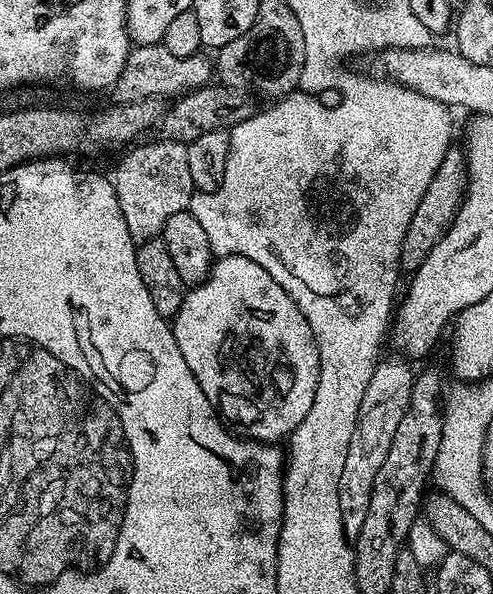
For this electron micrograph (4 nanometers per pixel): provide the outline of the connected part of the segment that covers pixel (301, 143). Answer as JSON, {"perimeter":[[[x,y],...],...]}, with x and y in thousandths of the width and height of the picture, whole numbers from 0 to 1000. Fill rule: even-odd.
{"perimeter":[[[769,130],[769,131],[763,131],[763,133],[761,133],[761,135],[757,135],[757,136],[761,136],[761,138],[757,138],[757,140],[728,140],[728,141],[724,141],[724,143],[722,143],[722,146],[720,146],[720,148],[716,148],[716,150],[714,150],[714,153],[704,153],[704,155],[700,155],[700,157],[698,157],[698,160],[696,160],[696,168],[692,168],[692,170],[690,170],[690,173],[688,173],[688,175],[684,175],[684,177],[682,177],[682,180],[680,180],[680,182],[675,182],[675,184],[673,184],[673,187],[669,187],[669,184],[667,184],[667,182],[663,182],[663,180],[661,180],[661,177],[659,177],[659,175],[655,175],[655,173],[653,173],[653,170],[651,170],[651,168],[647,168],[647,167],[635,167],[635,168],[631,168],[631,167],[629,167],[629,163],[627,163],[627,162],[623,162],[623,160],[606,160],[606,158],[609,158],[609,157],[592,157],[592,158],[586,158],[586,160],[576,160],[576,162],[574,162],[574,165],[572,165],[572,167],[562,167],[562,168],[556,168],[556,172],[552,172],[552,173],[550,173],[550,175],[548,175],[548,177],[542,177],[542,182],[538,182],[538,184],[535,184],[535,187],[533,187],[533,182],[531,182],[531,184],[525,184],[525,185],[519,185],[519,189],[517,189],[517,192],[513,192],[513,194],[509,194],[509,195],[505,195],[505,199],[501,199],[501,200],[499,200],[499,202],[497,202],[497,204],[489,204],[489,205],[487,205],[487,207],[485,207],[485,209],[483,209],[483,210],[479,210],[479,212],[477,212],[477,214],[473,214],[473,215],[467,215],[467,222],[469,222],[469,242],[467,242],[467,244],[465,244],[465,278],[456,278],[456,305],[454,305],[454,306],[452,306],[452,310],[450,310],[450,311],[448,311],[448,318],[440,318],[440,320],[438,320],[438,322],[406,322],[406,323],[402,323],[402,325],[398,325],[398,327],[394,327],[394,328],[389,328],[389,330],[387,330],[387,345],[385,345],[385,350],[383,350],[383,354],[387,354],[387,355],[389,355],[389,357],[391,357],[391,359],[394,359],[394,362],[396,362],[396,364],[398,364],[398,365],[400,365],[400,374],[402,374],[402,375],[404,375],[404,377],[406,377],[406,379],[408,379],[408,380],[410,380],[410,382],[412,382],[412,384],[414,384],[414,386],[416,386],[416,392],[418,392],[418,396],[420,396],[420,397],[424,397],[424,409],[426,409],[426,411],[428,411],[428,426],[430,426],[430,431],[436,431],[436,433],[450,433],[450,431],[456,431],[456,429],[479,429],[479,431],[481,431],[481,433],[505,433],[505,439],[521,439],[521,446],[529,446],[529,453],[538,453],[538,455],[540,455],[540,456],[542,456],[542,458],[544,458],[544,460],[546,460],[546,466],[554,466],[554,473],[562,473],[562,480],[570,480],[570,487],[578,487],[578,493],[586,493],[586,500],[594,500],[594,507],[596,507],[596,508],[598,508],[598,510],[600,510],[600,512],[604,512],[604,515],[606,515],[606,519],[609,519],[609,520],[611,520],[611,527],[613,527],[613,529],[615,529],[615,532],[617,532],[617,534],[619,534],[619,540],[627,540],[627,554],[635,554],[635,567],[637,567],[637,569],[639,569],[639,579],[641,579],[641,581],[643,581],[643,594],[645,594],[645,596],[647,596],[647,640],[645,640],[645,641],[643,641],[643,655],[641,655],[641,657],[639,657],[639,667],[637,667],[637,668],[635,668],[635,682],[633,682],[633,684],[631,684],[631,685],[629,685],[629,687],[627,687],[627,695],[619,695],[619,709],[611,709],[611,715],[609,715],[609,717],[606,717],[606,721],[611,721],[611,724],[613,724],[613,726],[631,726],[631,729],[639,729],[639,739],[635,739],[635,769],[631,769],[631,776],[627,776],[627,786],[623,786],[623,803],[619,803],[619,813],[574,813],[574,833],[619,833],[619,860],[623,860],[623,907],[615,907],[615,921],[631,921],[631,924],[635,924],[635,928],[639,928],[639,934],[643,934],[643,948],[647,948],[647,955],[651,955],[651,961],[655,961],[655,968],[680,968],[680,971],[720,971],[720,931],[718,931],[718,926],[716,926],[716,921],[714,921],[714,916],[712,916],[712,914],[710,914],[710,912],[708,912],[708,909],[706,909],[706,904],[704,904],[704,899],[702,899],[702,897],[700,897],[700,891],[698,891],[698,889],[696,889],[696,886],[694,886],[694,884],[692,884],[692,837],[684,837],[684,823],[686,823],[686,822],[688,822],[688,811],[690,811],[690,810],[692,810],[692,790],[700,790],[700,763],[708,763],[708,742],[710,742],[710,741],[712,741],[712,737],[714,737],[714,736],[716,736],[716,722],[718,722],[718,721],[720,721],[720,710],[722,710],[722,709],[724,709],[724,695],[726,695],[726,694],[728,694],[728,690],[730,690],[730,689],[732,689],[732,668],[740,668],[740,648],[748,648],[748,635],[757,635],[757,621],[759,621],[759,620],[761,620],[761,613],[763,613],[763,611],[767,611],[767,609],[771,609],[771,604],[773,604],[773,596],[771,596],[771,598],[769,598],[769,582],[773,582],[773,581],[775,581],[775,577],[777,577],[777,567],[779,567],[779,574],[781,574],[781,566],[783,566],[783,564],[785,564],[785,562],[787,562],[787,557],[789,557],[789,545],[791,545],[791,544],[793,544],[793,542],[795,542],[795,537],[797,537],[797,510],[795,510],[795,517],[793,517],[793,502],[797,502],[797,500],[799,500],[799,497],[801,497],[801,481],[805,481],[805,480],[807,480],[807,476],[809,476],[809,463],[811,463],[811,465],[813,465],[813,451],[811,451],[811,446],[809,446],[809,419],[807,419],[807,418],[809,418],[809,414],[811,414],[811,412],[815,412],[815,409],[817,409],[817,401],[819,401],[819,399],[822,399],[822,386],[830,386],[830,372],[838,372],[838,359],[846,359],[846,345],[854,345],[854,332],[862,332],[862,318],[870,318],[870,305],[878,305],[878,298],[880,298],[880,296],[882,296],[882,293],[884,293],[884,291],[886,291],[886,285],[888,285],[888,283],[890,283],[890,279],[892,279],[892,278],[895,278],[895,271],[903,271],[903,264],[905,264],[905,263],[907,263],[907,256],[909,256],[909,254],[913,254],[913,253],[917,253],[917,247],[919,247],[919,241],[915,241],[915,194],[919,194],[919,187],[917,187],[917,182],[913,182],[913,180],[909,180],[909,178],[907,178],[907,175],[905,175],[905,173],[897,173],[897,172],[895,172],[895,170],[878,170],[878,163],[862,163],[862,162],[860,162],[860,160],[856,160],[856,158],[854,158],[854,157],[846,157],[846,155],[844,155],[844,153],[840,153],[840,152],[838,152],[838,150],[830,150],[830,148],[828,148],[828,146],[815,146],[815,145],[813,145],[813,143],[811,143],[811,140],[797,140],[797,138],[791,138],[791,136],[787,136],[787,135],[783,135],[783,133],[779,133],[779,131],[775,131],[775,130]]]}

